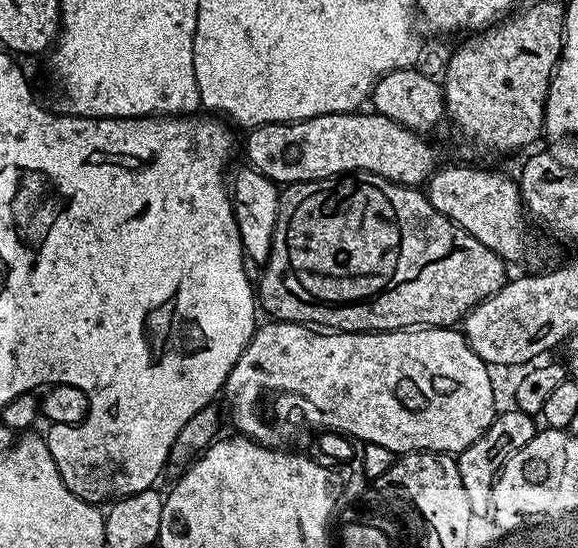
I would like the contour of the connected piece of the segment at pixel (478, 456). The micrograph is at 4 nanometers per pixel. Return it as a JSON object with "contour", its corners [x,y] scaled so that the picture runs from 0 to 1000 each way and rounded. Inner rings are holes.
{"contour":[[[881,746],[856,755],[851,776],[817,812],[791,825],[789,836],[796,856],[796,878],[803,878],[803,894],[810,900],[810,922],[817,922],[822,942],[834,943],[848,932],[848,909],[855,898],[855,880],[869,861],[869,850],[877,845],[934,783],[926,759],[894,746]],[[927,772],[927,774],[924,774]]]}

